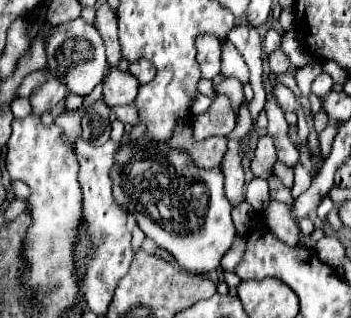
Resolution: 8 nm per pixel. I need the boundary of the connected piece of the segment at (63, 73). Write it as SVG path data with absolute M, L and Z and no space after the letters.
M74 19L74 21L68 21L68 23L54 27L48 37L46 53L48 53L50 73L56 79L60 79L68 87L70 93L76 93L82 97L92 93L92 89L102 81L104 71L108 67L102 37L98 35L96 27L86 23L84 19Z

